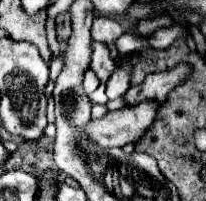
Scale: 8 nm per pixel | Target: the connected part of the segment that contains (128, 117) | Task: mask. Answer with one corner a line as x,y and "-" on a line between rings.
143,101
135,107
123,107
107,113
101,119
87,123
87,139
97,147
123,147
135,143
153,123
159,103

